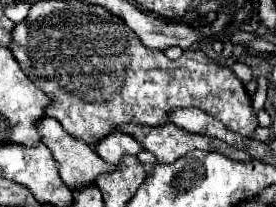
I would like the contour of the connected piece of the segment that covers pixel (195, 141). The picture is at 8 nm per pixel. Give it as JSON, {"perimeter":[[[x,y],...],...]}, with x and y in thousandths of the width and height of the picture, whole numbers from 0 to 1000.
{"perimeter":[[[634,599],[605,609],[446,609],[453,647],[475,647],[496,686],[511,686],[518,715],[533,715],[562,763],[591,792],[627,792],[641,763],[670,754],[692,725],[757,725],[757,734],[793,734],[815,744],[837,773],[873,773],[873,783],[909,783],[917,763],[888,725],[859,725],[851,705],[822,705],[808,676],[736,657],[736,647],[699,647],[678,638]]]}

